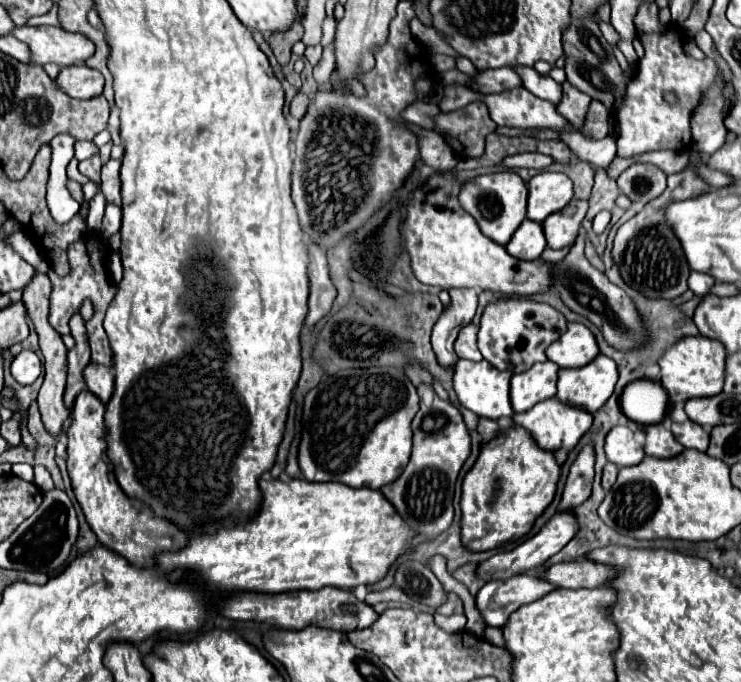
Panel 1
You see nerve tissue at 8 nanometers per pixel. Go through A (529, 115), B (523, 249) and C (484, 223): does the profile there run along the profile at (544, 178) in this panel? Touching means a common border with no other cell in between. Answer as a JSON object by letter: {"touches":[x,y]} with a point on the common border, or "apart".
{"A":"apart","B":{"touches":[533,220]},"C":{"touches":[526,200]}}

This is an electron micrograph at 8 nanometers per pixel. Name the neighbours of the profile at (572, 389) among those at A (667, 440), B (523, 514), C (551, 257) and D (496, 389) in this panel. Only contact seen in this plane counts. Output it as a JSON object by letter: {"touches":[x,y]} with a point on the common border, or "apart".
{"A":"apart","B":"apart","C":"apart","D":"apart"}

